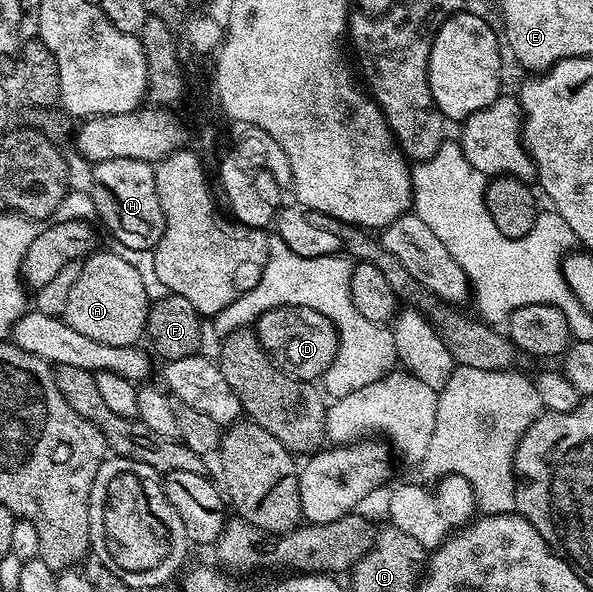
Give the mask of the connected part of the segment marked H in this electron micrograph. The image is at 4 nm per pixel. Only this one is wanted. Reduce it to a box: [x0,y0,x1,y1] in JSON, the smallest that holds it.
[90,157,164,253]

